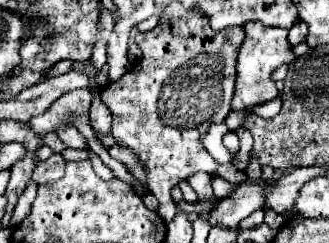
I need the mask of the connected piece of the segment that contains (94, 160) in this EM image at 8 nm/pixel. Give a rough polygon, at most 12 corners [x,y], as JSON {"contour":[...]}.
{"contour":[[89,147],[89,160],[101,179],[115,178],[112,171],[103,164],[98,155]]}

